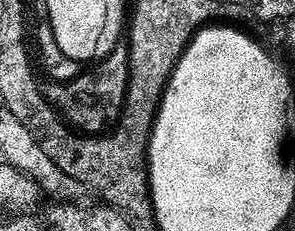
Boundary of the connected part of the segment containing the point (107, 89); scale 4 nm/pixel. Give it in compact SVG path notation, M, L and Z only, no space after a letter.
M120 46L113 49L107 57L105 56L94 65L96 68L92 72L80 71L77 78L56 80L48 83L49 86L46 85L45 88L46 98L56 112L72 129L83 134L103 134L114 128L115 123L119 121L119 116L123 113L123 103L127 101L129 87L127 49Z

